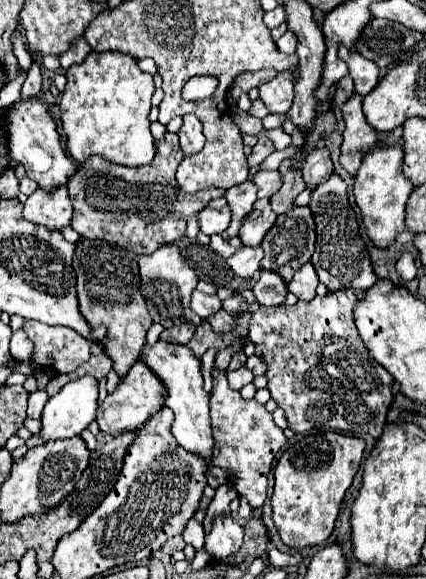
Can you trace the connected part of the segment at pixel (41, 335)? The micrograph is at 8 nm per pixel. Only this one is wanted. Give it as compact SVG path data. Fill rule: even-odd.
M25 320L23 330L35 346L31 362L41 368L53 368L59 374L69 374L91 356L91 344L71 328Z

